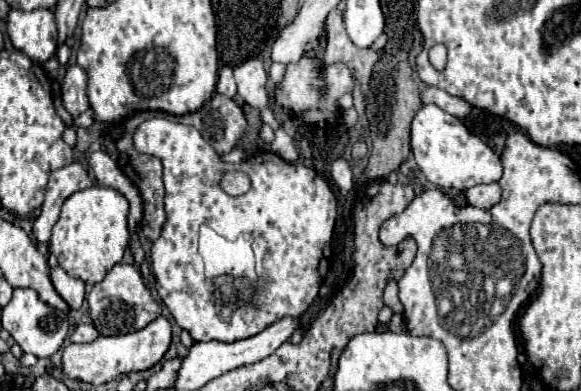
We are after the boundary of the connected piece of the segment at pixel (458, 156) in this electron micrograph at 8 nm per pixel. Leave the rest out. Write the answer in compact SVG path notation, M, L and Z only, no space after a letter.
M423 104L415 114L411 126L411 148L425 178L443 190L469 190L473 184L489 184L501 178L503 168L499 156L481 138L471 134L459 118L447 114L435 104Z

